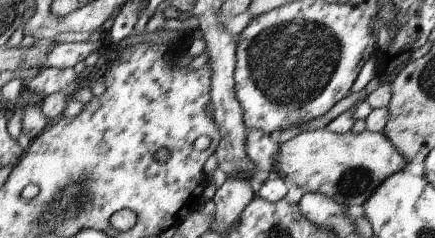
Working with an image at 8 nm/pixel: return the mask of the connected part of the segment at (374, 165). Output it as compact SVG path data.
M316 129L300 133L276 151L276 169L282 181L304 189L304 193L320 193L334 199L342 207L364 205L372 197L374 189L382 185L392 173L404 171L408 165L398 149L382 133L332 133L328 129Z

